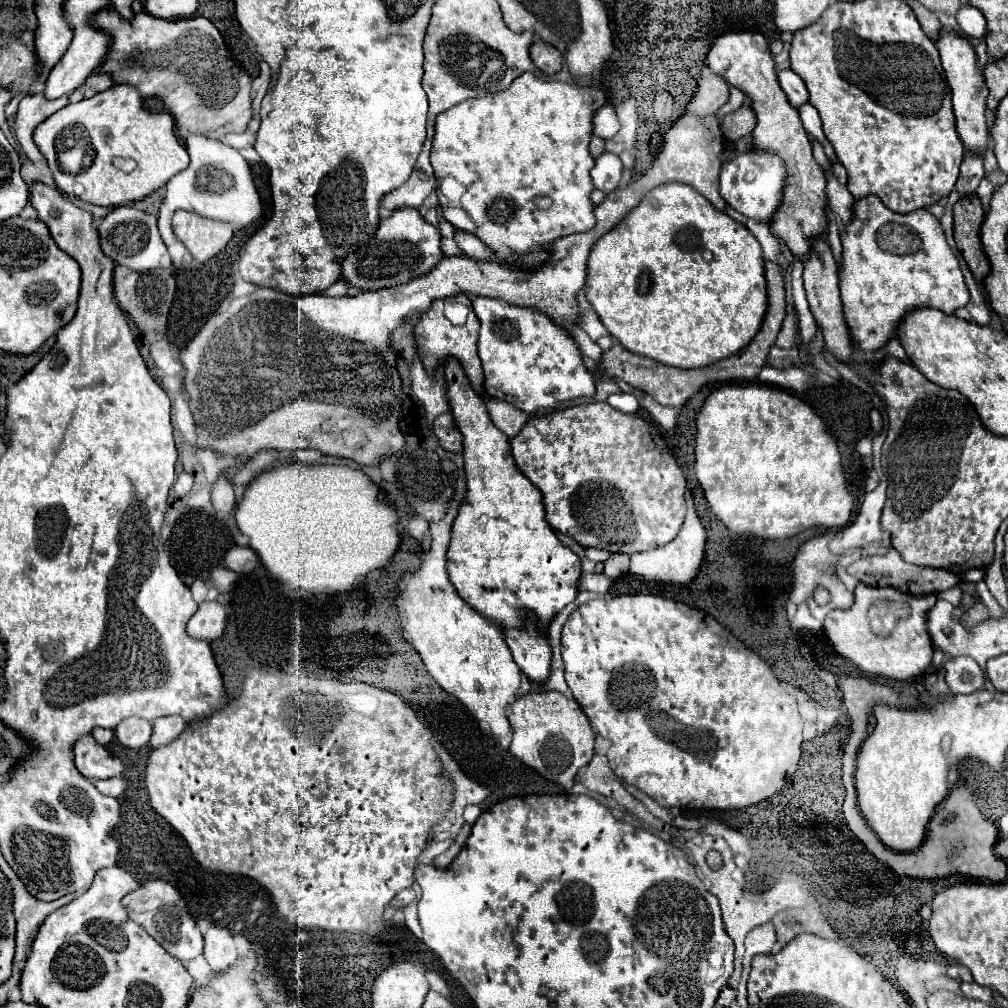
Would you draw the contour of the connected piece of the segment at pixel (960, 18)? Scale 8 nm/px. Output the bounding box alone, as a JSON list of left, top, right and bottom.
[957,6,985,38]

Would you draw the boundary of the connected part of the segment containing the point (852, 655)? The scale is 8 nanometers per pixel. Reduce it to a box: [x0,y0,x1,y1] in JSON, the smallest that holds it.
[825,584,937,680]

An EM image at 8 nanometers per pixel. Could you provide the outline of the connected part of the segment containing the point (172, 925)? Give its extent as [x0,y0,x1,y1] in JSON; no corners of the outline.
[123,880,203,962]

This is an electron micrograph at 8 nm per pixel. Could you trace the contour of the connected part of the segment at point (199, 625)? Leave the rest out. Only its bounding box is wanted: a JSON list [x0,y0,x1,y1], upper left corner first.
[187,602,225,640]

